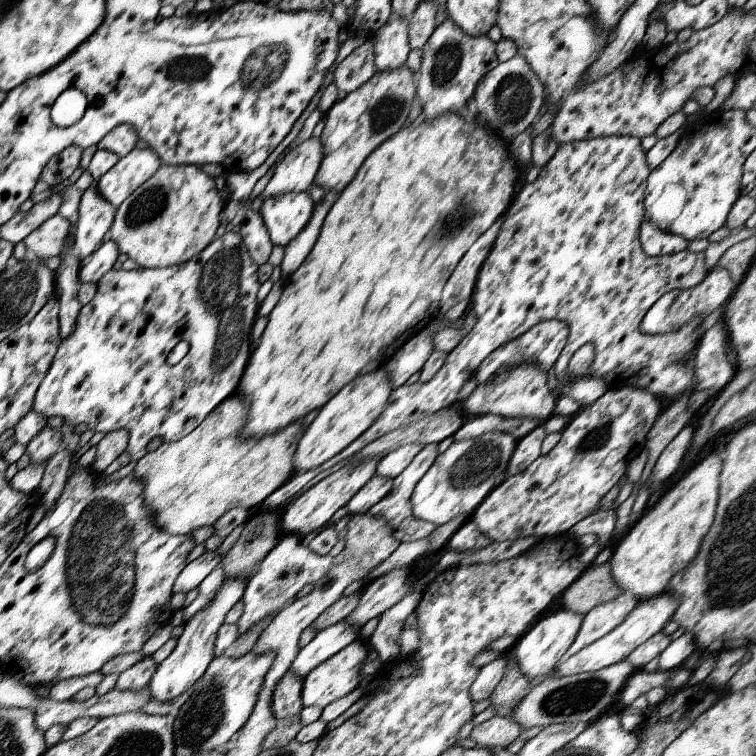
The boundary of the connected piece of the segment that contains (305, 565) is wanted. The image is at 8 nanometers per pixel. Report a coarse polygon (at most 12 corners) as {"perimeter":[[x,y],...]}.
{"perimeter":[[282,534],[249,578],[239,636],[313,585],[333,557]]}

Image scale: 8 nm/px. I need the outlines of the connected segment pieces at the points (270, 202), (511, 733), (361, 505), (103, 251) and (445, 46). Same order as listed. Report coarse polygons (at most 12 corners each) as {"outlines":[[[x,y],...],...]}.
{"outlines":[[[307,191],[264,200],[259,213],[274,245],[308,224]],[[495,715],[474,725],[469,737],[480,746],[502,746],[521,726]],[[374,475],[331,518],[368,513],[390,491],[393,479]],[[105,240],[80,265],[80,283],[97,284],[116,264],[116,242]],[[446,18],[425,40],[416,94],[426,119],[465,114],[498,63],[487,34]]]}

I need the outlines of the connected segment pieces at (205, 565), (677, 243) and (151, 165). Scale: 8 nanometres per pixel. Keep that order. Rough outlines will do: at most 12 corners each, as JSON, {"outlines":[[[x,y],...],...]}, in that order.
{"outlines":[[[218,548],[180,570],[173,594],[196,588],[218,566]],[[647,216],[639,241],[649,257],[687,248],[683,236],[664,232]],[[134,147],[97,180],[118,208],[161,166]]]}

